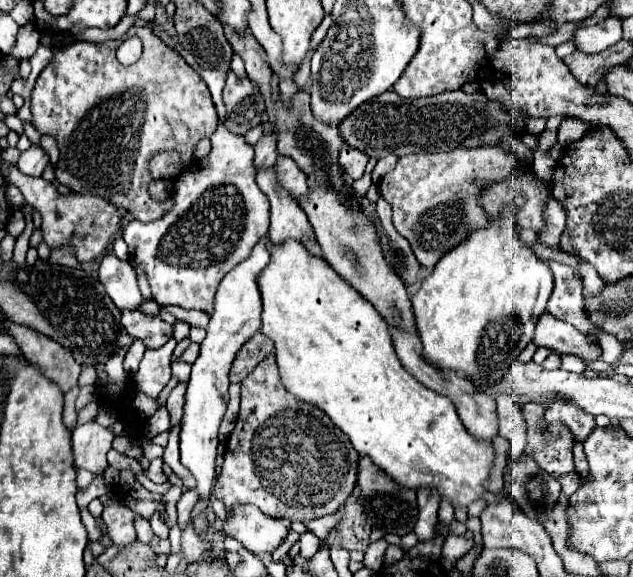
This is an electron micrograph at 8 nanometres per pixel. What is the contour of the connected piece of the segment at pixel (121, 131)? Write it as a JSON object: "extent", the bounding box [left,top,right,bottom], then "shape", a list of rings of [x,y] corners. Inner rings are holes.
{"extent":[31,27,217,223],"shape":[[[131,27],[125,37],[137,35],[143,41],[143,55],[135,65],[121,65],[115,57],[115,49],[121,39],[105,43],[73,41],[59,47],[53,53],[51,63],[43,69],[37,79],[37,85],[31,93],[31,113],[33,125],[41,135],[51,135],[59,143],[59,163],[55,169],[57,181],[67,185],[73,193],[79,195],[97,195],[113,205],[129,211],[135,219],[147,223],[155,221],[169,211],[173,199],[159,203],[153,201],[147,193],[147,185],[153,181],[149,175],[149,159],[161,151],[179,151],[185,163],[193,161],[193,149],[203,137],[211,137],[217,129],[217,111],[211,101],[211,93],[199,73],[185,63],[185,59],[169,49],[159,37],[153,35],[149,27]],[[183,125],[187,129],[187,141],[177,141],[173,129]]]}

